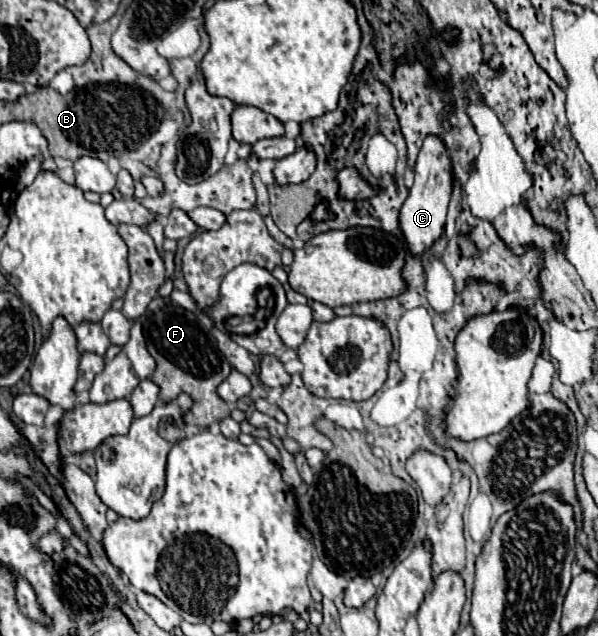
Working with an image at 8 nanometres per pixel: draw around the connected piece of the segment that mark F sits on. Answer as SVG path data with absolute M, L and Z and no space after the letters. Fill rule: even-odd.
M165 303L163 309L155 311L145 319L143 333L147 351L157 361L157 369L151 379L159 385L159 399L163 403L171 403L181 393L187 393L193 399L193 405L189 411L185 411L183 419L185 423L199 427L209 427L213 421L229 417L229 409L215 389L229 377L231 365L221 355L221 351L213 347L215 339L209 331L209 323L203 317L183 309L177 303Z

